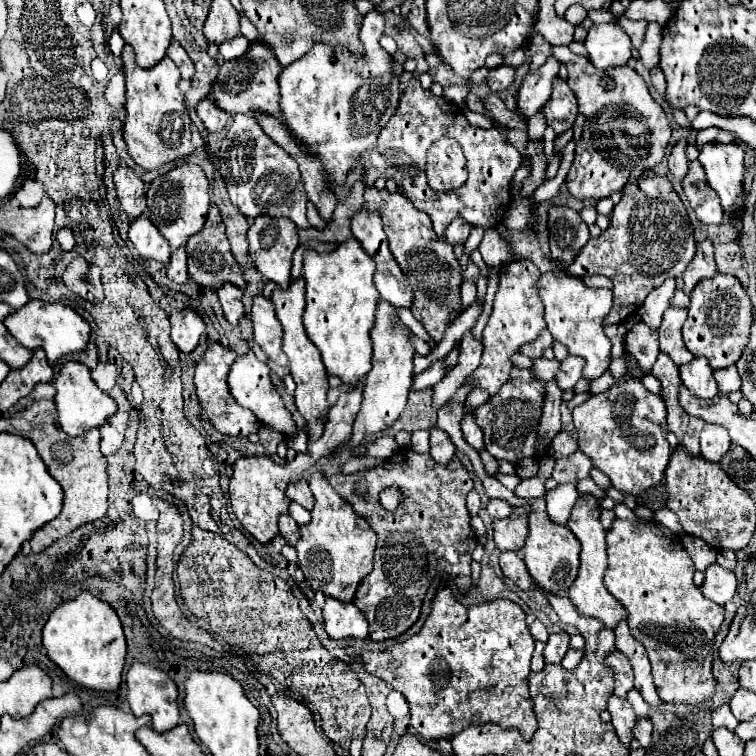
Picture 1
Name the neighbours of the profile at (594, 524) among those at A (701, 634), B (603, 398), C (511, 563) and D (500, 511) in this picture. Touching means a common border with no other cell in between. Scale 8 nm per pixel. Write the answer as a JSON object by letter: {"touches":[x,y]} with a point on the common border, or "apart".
{"A":{"touches":[604,575]},"B":"apart","C":"apart","D":"apart"}

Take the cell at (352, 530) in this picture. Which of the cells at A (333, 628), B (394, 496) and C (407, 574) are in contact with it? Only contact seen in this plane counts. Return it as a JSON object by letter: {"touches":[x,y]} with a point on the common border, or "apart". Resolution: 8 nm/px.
{"A":{"touches":[339,599]},"B":"apart","C":{"touches":[368,524]}}

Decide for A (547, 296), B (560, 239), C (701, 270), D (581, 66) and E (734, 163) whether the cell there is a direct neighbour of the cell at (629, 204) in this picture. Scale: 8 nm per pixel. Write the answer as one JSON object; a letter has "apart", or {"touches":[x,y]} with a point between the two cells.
{"A":{"touches":[568,273]},"B":{"touches":[573,258]},"C":{"touches":[691,260]},"D":{"touches":[636,179]},"E":"apart"}

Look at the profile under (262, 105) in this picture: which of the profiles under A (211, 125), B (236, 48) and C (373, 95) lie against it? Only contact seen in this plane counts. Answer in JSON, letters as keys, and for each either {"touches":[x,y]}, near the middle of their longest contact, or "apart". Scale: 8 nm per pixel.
{"A":{"touches":[219,106]},"B":{"touches":[241,56]},"C":{"touches":[279,93]}}

